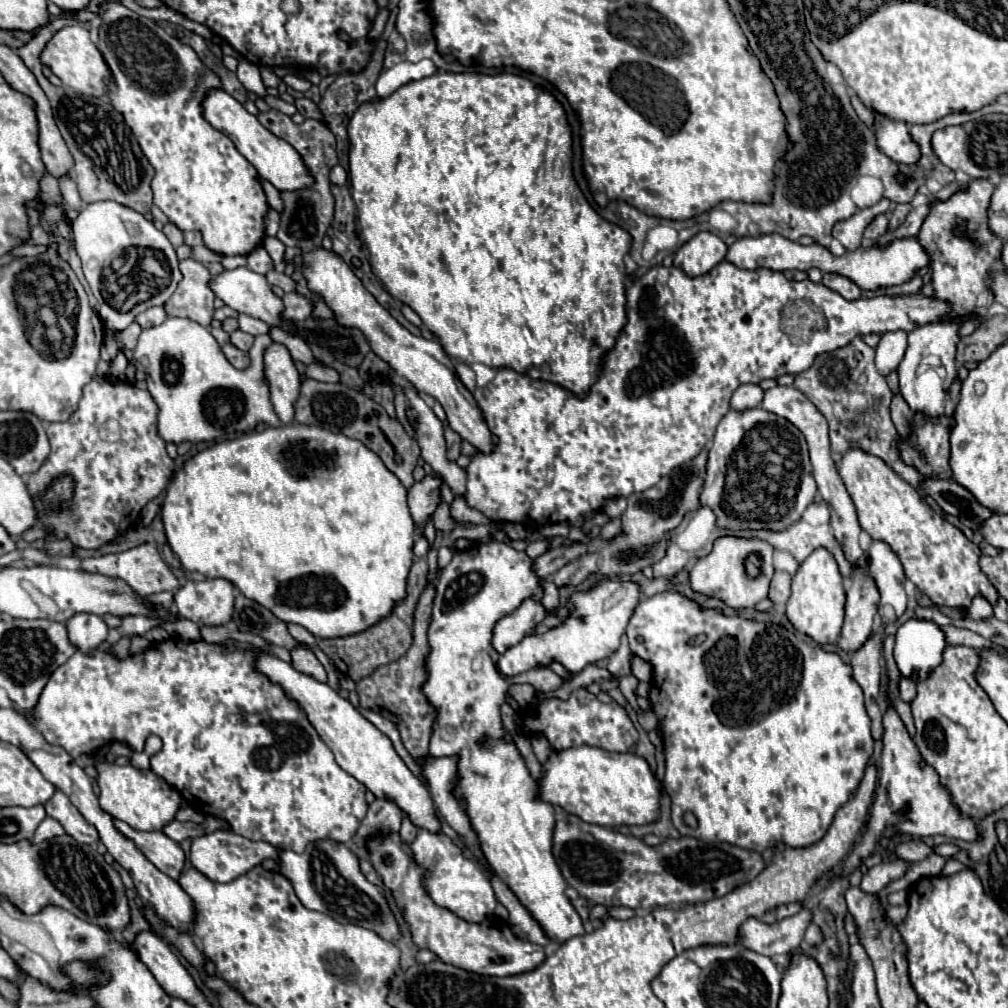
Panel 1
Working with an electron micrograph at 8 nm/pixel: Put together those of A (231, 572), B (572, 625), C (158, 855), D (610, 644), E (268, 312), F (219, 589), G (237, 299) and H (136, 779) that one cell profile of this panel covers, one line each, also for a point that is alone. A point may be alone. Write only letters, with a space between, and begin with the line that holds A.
A
B D
C
E G
F
H

